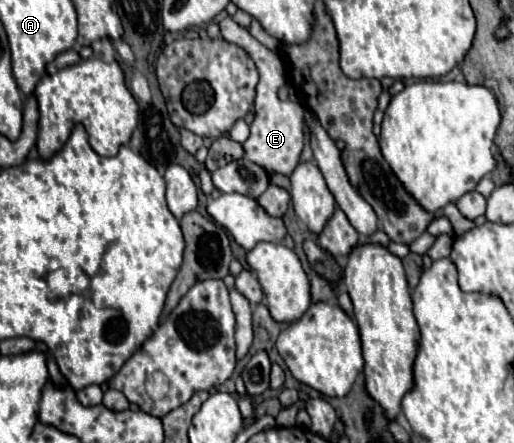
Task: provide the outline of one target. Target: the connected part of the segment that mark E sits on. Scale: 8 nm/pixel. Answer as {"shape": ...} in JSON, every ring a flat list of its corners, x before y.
{"shape":[[233,17,221,19,219,27,221,27,221,35,227,41,231,41,235,45,241,45,255,59,255,65,257,65,259,75,261,75,259,85,257,85,257,97,255,97,255,121,251,123,249,139,243,143,245,157,251,159,253,163,261,165,269,173,291,175,291,171,297,167,297,161,299,161,299,155,301,155,301,149,303,149,305,109,295,101,281,101,277,97,277,89,281,85,285,85,283,63,281,63,277,53,273,53,271,49,261,45,257,39,253,39,251,33,245,27,241,27,239,23,233,21]]}

